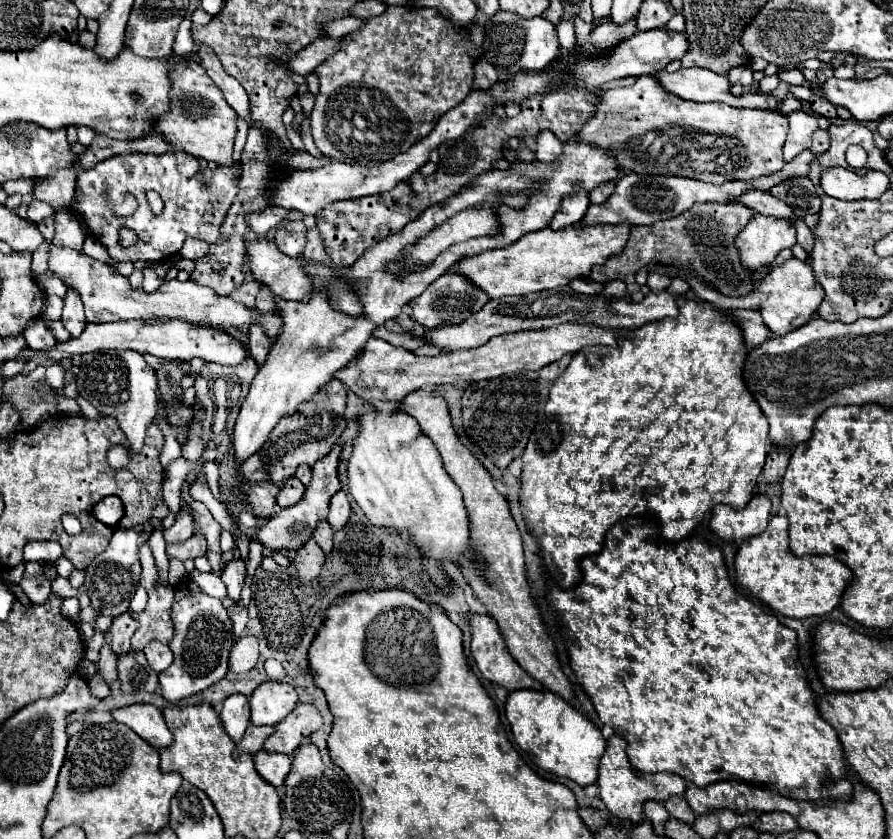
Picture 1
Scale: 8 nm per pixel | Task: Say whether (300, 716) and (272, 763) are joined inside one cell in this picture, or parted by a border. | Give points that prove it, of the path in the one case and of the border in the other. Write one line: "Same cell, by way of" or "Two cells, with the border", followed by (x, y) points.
Two cells, with the border (264, 749), (266, 750), (266, 752), (286, 754), (286, 756), (289, 756), (292, 759)

